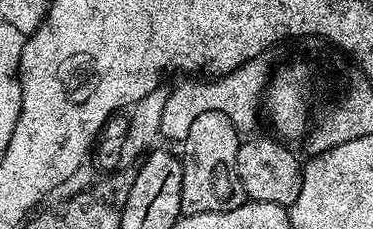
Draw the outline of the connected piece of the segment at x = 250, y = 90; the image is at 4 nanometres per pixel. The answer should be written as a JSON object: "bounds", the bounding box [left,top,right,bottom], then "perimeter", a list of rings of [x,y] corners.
{"bounds":[160,58,268,142],"perimeter":[[[259,58],[250,60],[247,64],[241,64],[236,70],[232,70],[226,76],[207,79],[207,84],[178,84],[175,88],[171,87],[164,105],[164,114],[161,115],[160,132],[163,137],[175,142],[185,140],[188,130],[192,130],[192,122],[196,122],[196,118],[200,118],[200,114],[208,114],[209,111],[223,112],[228,114],[228,118],[239,133],[250,134],[254,127],[258,124],[258,112],[260,116],[260,105],[264,100],[264,93],[268,83],[268,70],[266,74],[265,59]]]}

